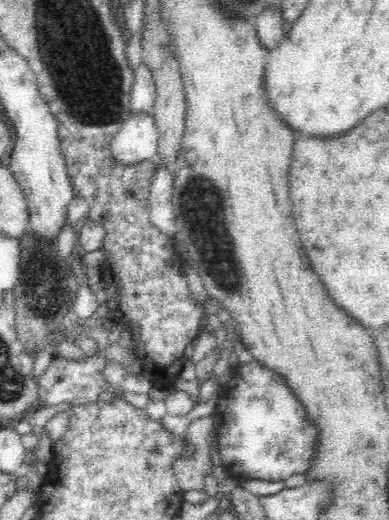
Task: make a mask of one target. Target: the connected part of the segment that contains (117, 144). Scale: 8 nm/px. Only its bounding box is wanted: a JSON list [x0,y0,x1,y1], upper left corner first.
[112,112,159,164]

